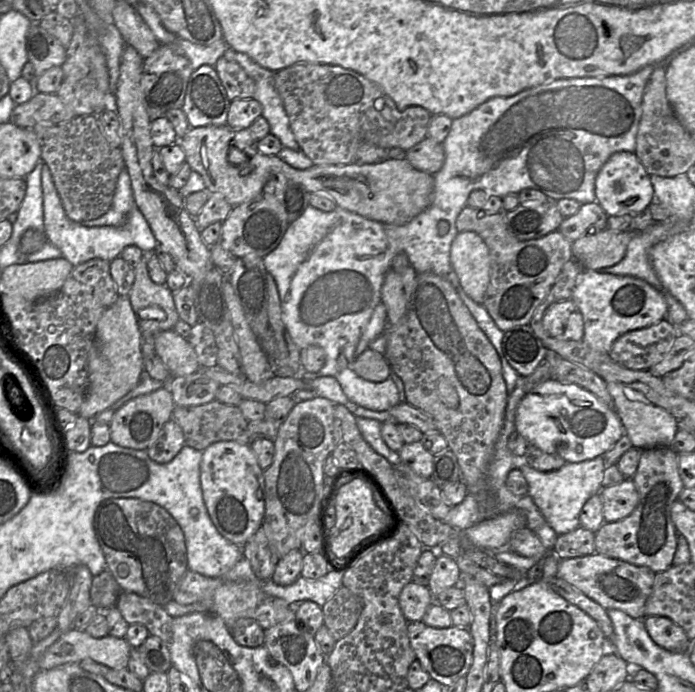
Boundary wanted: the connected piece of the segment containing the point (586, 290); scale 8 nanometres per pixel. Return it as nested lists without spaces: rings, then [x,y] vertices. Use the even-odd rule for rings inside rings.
[[[583,270],[571,300],[583,317],[582,341],[601,353],[609,353],[613,342],[624,333],[665,320],[667,312],[664,296],[646,281],[596,270]]]

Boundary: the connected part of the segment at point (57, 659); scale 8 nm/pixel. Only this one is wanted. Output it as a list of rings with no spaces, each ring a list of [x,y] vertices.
[[[71,628],[52,644],[39,661],[40,670],[92,659],[114,670],[125,669],[132,647],[125,638],[107,635],[94,638],[84,630]]]

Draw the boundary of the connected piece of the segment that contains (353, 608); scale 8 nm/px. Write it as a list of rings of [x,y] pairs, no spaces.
[[[341,586],[321,608],[324,618],[323,625],[338,641],[356,626],[363,609],[363,602],[349,589]]]

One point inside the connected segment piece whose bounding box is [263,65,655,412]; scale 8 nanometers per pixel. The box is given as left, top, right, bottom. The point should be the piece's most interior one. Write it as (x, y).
(329, 267)

